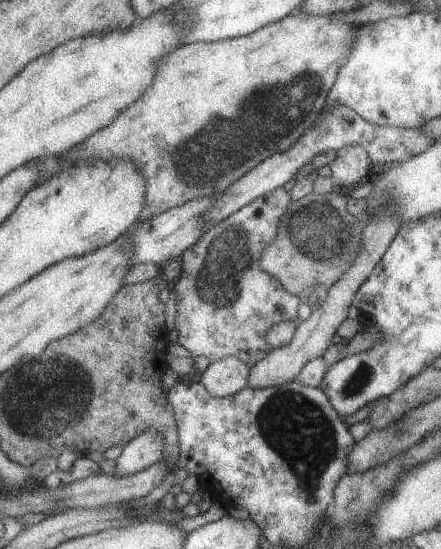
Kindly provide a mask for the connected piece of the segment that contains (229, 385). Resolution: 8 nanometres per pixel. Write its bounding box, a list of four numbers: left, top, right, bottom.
[200,357,249,398]

